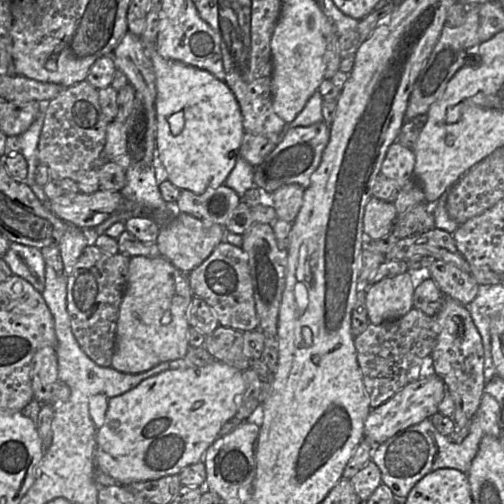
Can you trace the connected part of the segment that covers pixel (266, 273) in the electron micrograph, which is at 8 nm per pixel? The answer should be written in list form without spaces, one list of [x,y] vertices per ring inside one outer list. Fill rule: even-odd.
[[[254,223],[242,236],[242,249],[248,255],[253,282],[255,308],[259,318],[258,329],[261,329],[265,336],[276,336],[279,310],[285,288],[288,252],[279,247],[275,238],[273,224]]]

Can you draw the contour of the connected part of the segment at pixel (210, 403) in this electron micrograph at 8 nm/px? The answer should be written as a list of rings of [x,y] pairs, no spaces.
[[[220,361],[204,367],[170,369],[111,398],[104,423],[97,432],[94,453],[96,469],[115,479],[118,484],[127,486],[133,482],[178,475],[183,468],[202,461],[223,425],[236,416],[241,406],[246,391],[243,372]]]

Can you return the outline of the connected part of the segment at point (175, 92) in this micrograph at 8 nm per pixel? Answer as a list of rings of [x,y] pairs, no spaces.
[[[145,45],[156,76],[157,149],[166,171],[166,179],[180,190],[202,194],[208,189],[225,184],[234,169],[245,133],[239,103],[225,81],[210,72],[161,57],[154,45]]]

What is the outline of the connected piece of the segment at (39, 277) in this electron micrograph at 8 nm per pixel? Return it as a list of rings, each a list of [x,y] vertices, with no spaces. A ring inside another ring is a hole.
[[[11,243],[3,259],[14,275],[28,281],[37,291],[45,288],[46,263],[40,249],[19,243]]]

